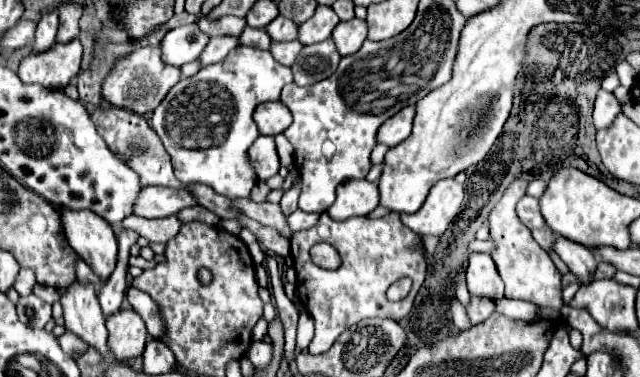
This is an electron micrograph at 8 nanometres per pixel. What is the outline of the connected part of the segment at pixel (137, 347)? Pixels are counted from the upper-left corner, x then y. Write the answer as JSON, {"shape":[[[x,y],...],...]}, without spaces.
{"shape":[[[122,308],[114,316],[106,318],[108,344],[118,360],[132,360],[142,356],[148,342],[148,332],[142,318],[130,310]]]}

